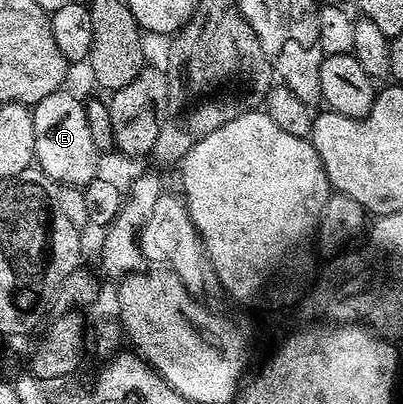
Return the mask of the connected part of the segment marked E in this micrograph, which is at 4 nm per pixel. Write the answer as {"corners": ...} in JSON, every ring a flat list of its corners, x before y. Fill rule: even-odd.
{"corners":[[61,87,32,105,36,131,34,159,37,168,42,168,43,175,59,181,59,186,84,187,99,176,100,151,96,143,92,143,92,130,88,127,88,115,83,98,73,97,66,91]]}

